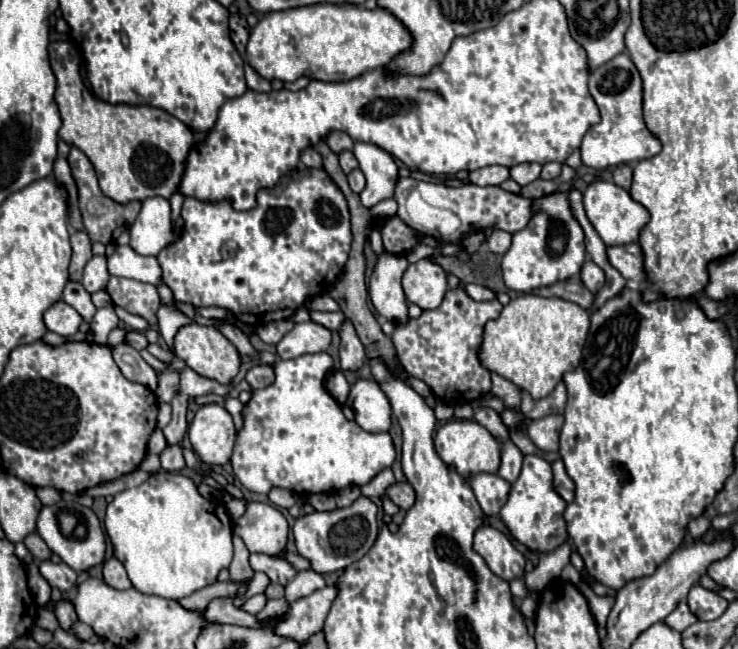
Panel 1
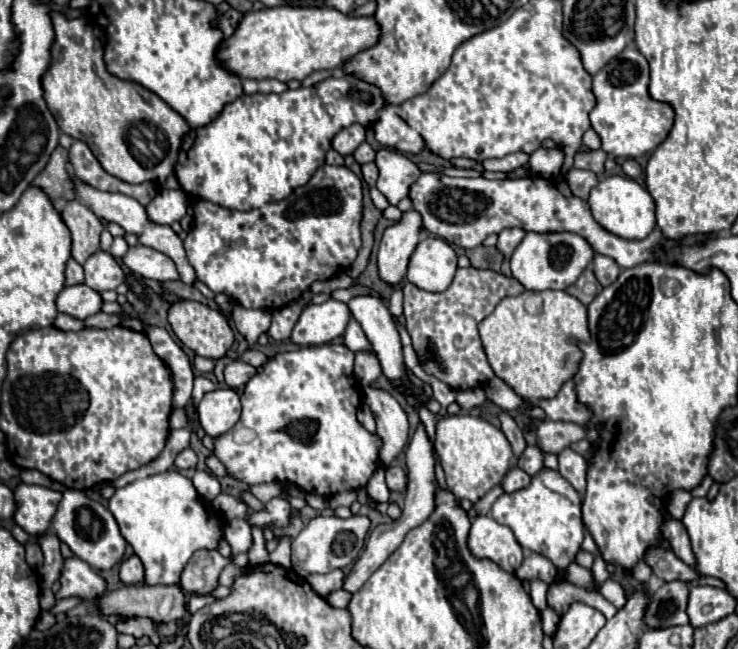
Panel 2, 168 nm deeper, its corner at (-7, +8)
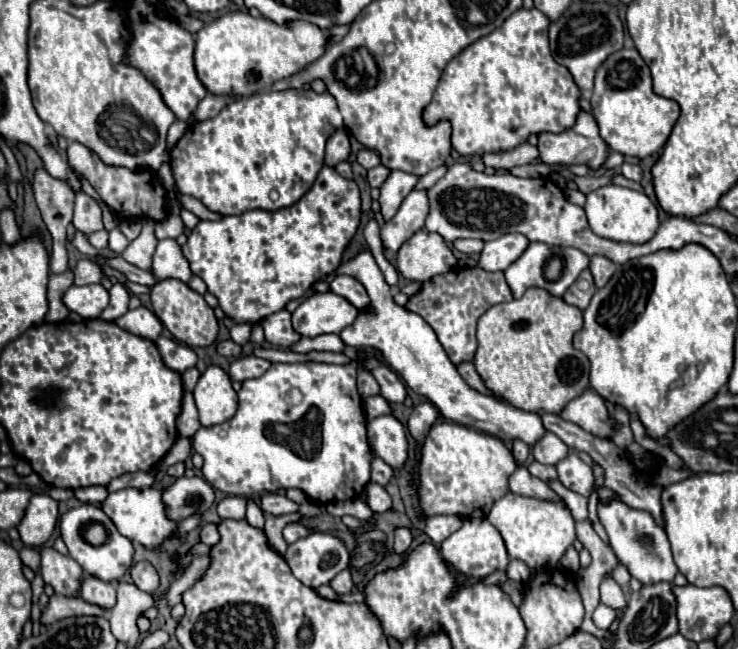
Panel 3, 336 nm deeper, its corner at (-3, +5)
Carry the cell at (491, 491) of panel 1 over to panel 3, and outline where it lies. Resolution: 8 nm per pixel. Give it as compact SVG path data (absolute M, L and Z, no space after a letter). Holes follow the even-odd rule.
M524 465L510 475L510 491L538 499L560 499L542 479L532 477Z

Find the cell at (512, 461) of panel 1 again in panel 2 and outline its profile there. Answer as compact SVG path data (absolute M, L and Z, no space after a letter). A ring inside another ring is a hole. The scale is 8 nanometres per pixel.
M528 446L524 450L524 454L518 460L518 468L522 468L524 472L528 472L530 476L538 474L544 468L544 454L538 446Z

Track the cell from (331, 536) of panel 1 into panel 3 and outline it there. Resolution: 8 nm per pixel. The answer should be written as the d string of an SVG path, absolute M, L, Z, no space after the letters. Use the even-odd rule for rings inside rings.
M310 533L288 545L284 555L292 575L304 585L318 589L350 563L344 541L330 533Z

